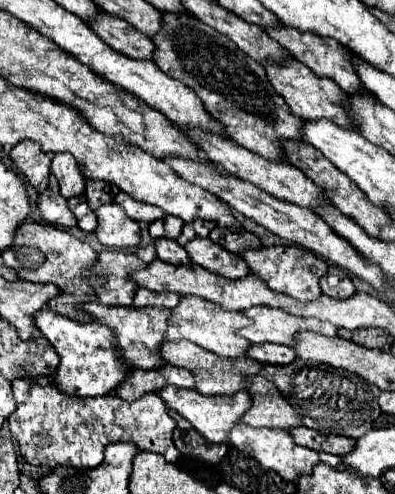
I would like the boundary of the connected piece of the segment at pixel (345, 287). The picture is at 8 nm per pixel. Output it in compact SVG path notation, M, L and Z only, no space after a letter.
M343 275L335 287L331 287L329 279L323 277L321 279L321 289L323 289L325 295L335 297L335 299L347 299L347 297L351 297L355 293L355 287L353 287L353 283L351 283L351 279L347 275Z

